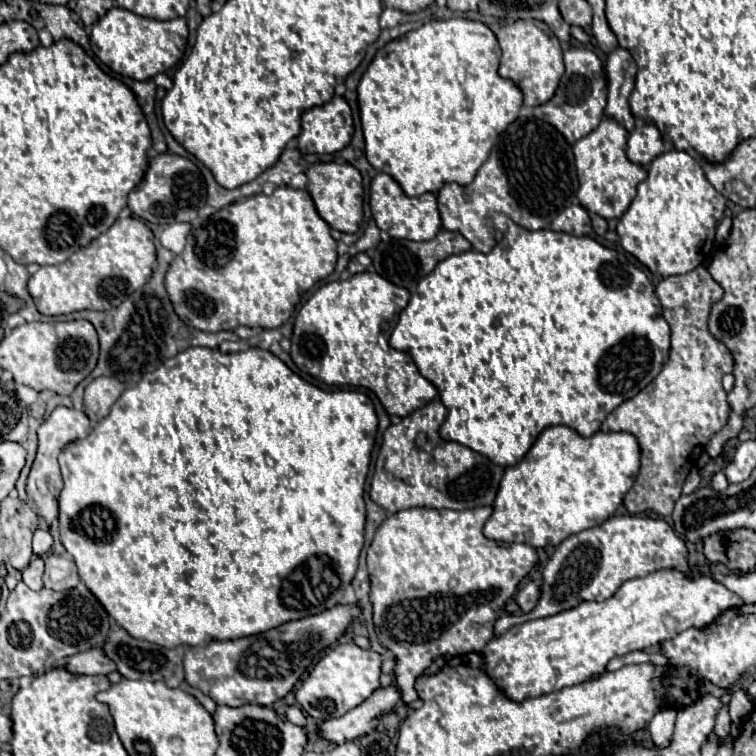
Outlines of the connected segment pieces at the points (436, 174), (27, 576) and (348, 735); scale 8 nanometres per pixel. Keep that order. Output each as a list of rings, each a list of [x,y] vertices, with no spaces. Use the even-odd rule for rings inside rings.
[[[451,17],[451,19],[433,19],[425,25],[421,25],[415,31],[405,33],[403,37],[387,43],[383,49],[377,51],[375,59],[371,61],[369,69],[363,73],[359,87],[357,87],[357,95],[359,95],[359,109],[361,109],[361,127],[363,127],[363,135],[365,135],[365,155],[367,161],[377,169],[383,171],[387,175],[391,175],[409,197],[417,197],[423,193],[437,193],[445,183],[459,183],[459,185],[469,185],[477,173],[477,169],[485,163],[485,159],[489,157],[491,147],[495,145],[499,133],[503,133],[507,129],[507,125],[511,125],[517,115],[519,109],[523,105],[523,93],[521,89],[511,81],[511,79],[503,79],[499,77],[497,69],[499,69],[499,43],[497,37],[493,35],[493,31],[481,23],[481,21],[473,21],[473,19],[463,19],[463,17]]]
[[[33,557],[31,563],[23,569],[23,581],[27,583],[29,589],[33,589],[33,591],[43,589],[43,571],[45,571],[43,557]]]
[[[395,685],[379,687],[377,691],[373,691],[369,699],[365,699],[361,705],[351,709],[347,715],[325,721],[321,727],[321,733],[329,741],[335,741],[335,743],[353,741],[357,737],[363,737],[377,727],[379,717],[383,713],[389,713],[397,705],[399,699],[401,699],[399,687]]]

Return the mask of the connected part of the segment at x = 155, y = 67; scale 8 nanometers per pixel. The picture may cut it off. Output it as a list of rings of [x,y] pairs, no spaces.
[[[113,7],[103,19],[93,25],[91,47],[93,53],[115,73],[133,77],[137,81],[153,79],[159,73],[169,71],[185,53],[187,45],[187,19],[175,17],[169,21],[149,19],[135,15],[123,7]]]

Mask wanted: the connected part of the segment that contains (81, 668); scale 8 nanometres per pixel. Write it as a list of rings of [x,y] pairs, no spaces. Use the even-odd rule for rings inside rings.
[[[101,647],[73,655],[73,657],[65,659],[63,663],[69,671],[85,673],[85,675],[107,675],[117,669],[115,663],[105,655],[105,651]]]

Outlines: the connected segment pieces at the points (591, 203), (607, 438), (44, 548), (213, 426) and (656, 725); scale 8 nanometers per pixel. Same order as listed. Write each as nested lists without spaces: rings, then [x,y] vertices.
[[[603,117],[595,131],[591,131],[587,137],[579,139],[573,145],[575,165],[581,183],[577,199],[583,207],[587,207],[589,213],[597,213],[603,219],[619,219],[635,197],[637,185],[647,177],[647,171],[641,165],[627,159],[627,137],[629,131],[621,123],[617,123],[613,117]]]
[[[565,425],[547,427],[529,453],[517,463],[505,469],[501,479],[493,515],[485,523],[483,533],[489,539],[505,543],[527,543],[531,547],[559,545],[569,535],[575,535],[587,527],[607,521],[617,507],[623,503],[623,497],[633,487],[635,477],[641,467],[641,449],[637,437],[627,431],[597,431],[591,437],[581,437],[577,431]]]
[[[37,528],[33,539],[32,539],[32,549],[35,556],[41,556],[48,552],[53,544],[53,537],[51,533],[42,528]]]
[[[189,347],[185,351],[181,351],[179,355],[167,359],[161,367],[157,367],[155,371],[143,375],[143,379],[135,385],[123,391],[121,397],[117,399],[117,403],[113,405],[111,413],[97,423],[97,427],[89,433],[89,437],[69,443],[61,455],[59,455],[59,465],[61,465],[61,473],[63,473],[63,481],[65,487],[61,491],[59,497],[59,531],[61,531],[61,543],[65,545],[67,553],[73,555],[77,569],[79,569],[79,577],[81,581],[87,585],[87,589],[99,599],[99,603],[103,603],[103,607],[107,609],[107,613],[129,633],[135,635],[135,639],[147,639],[151,643],[157,643],[161,647],[177,647],[177,645],[207,645],[211,641],[227,641],[227,639],[239,639],[239,637],[247,637],[247,635],[257,635],[263,631],[269,631],[273,627],[279,627],[287,621],[293,619],[303,619],[309,615],[317,615],[319,611],[331,609],[337,603],[341,603],[343,593],[347,589],[347,585],[351,583],[351,579],[355,577],[357,571],[357,563],[359,563],[359,553],[363,549],[365,543],[365,501],[363,501],[363,491],[365,491],[365,479],[369,473],[369,461],[371,461],[371,449],[375,445],[375,433],[377,433],[377,415],[375,415],[375,407],[373,401],[359,391],[323,391],[311,383],[307,383],[305,379],[301,379],[297,373],[293,373],[279,357],[275,357],[271,351],[259,349],[259,347],[249,347],[247,351],[237,351],[237,353],[221,353],[219,349],[209,349],[209,347]]]
[[[663,709],[653,717],[649,725],[649,733],[651,733],[655,747],[665,749],[671,745],[673,727],[675,727],[675,709]]]

